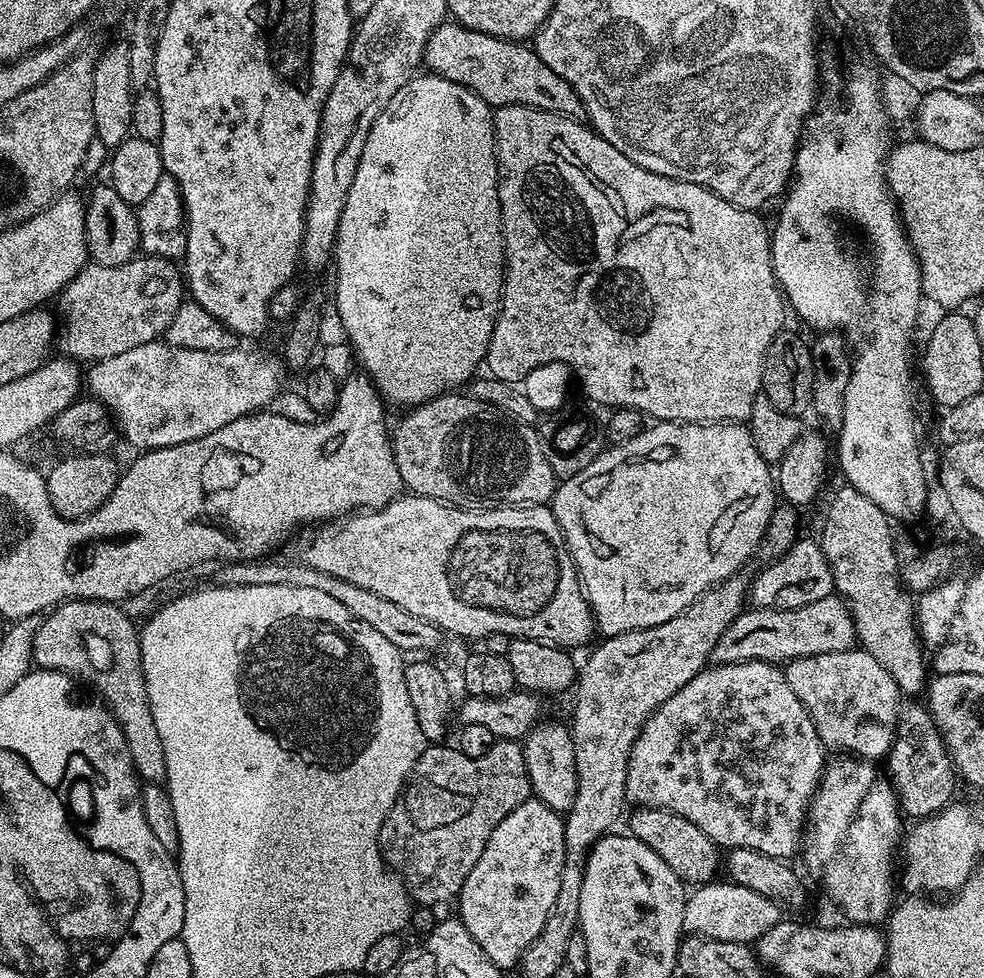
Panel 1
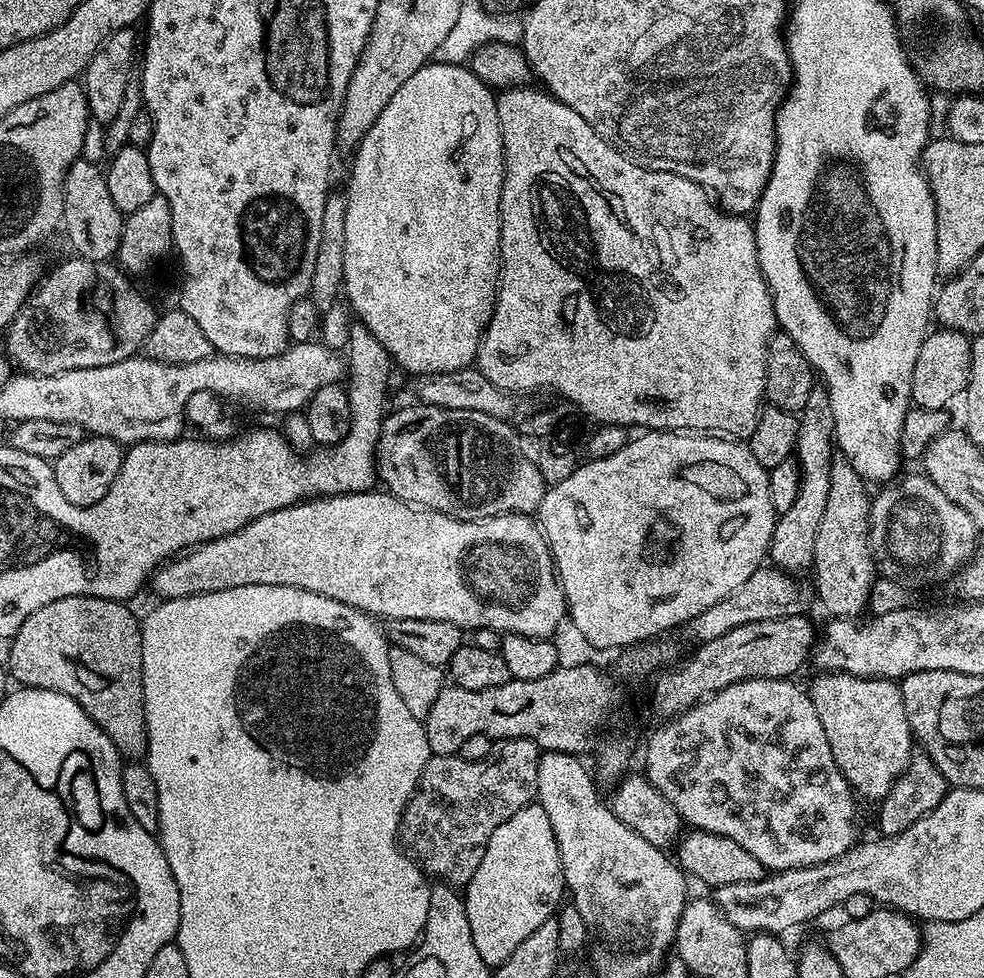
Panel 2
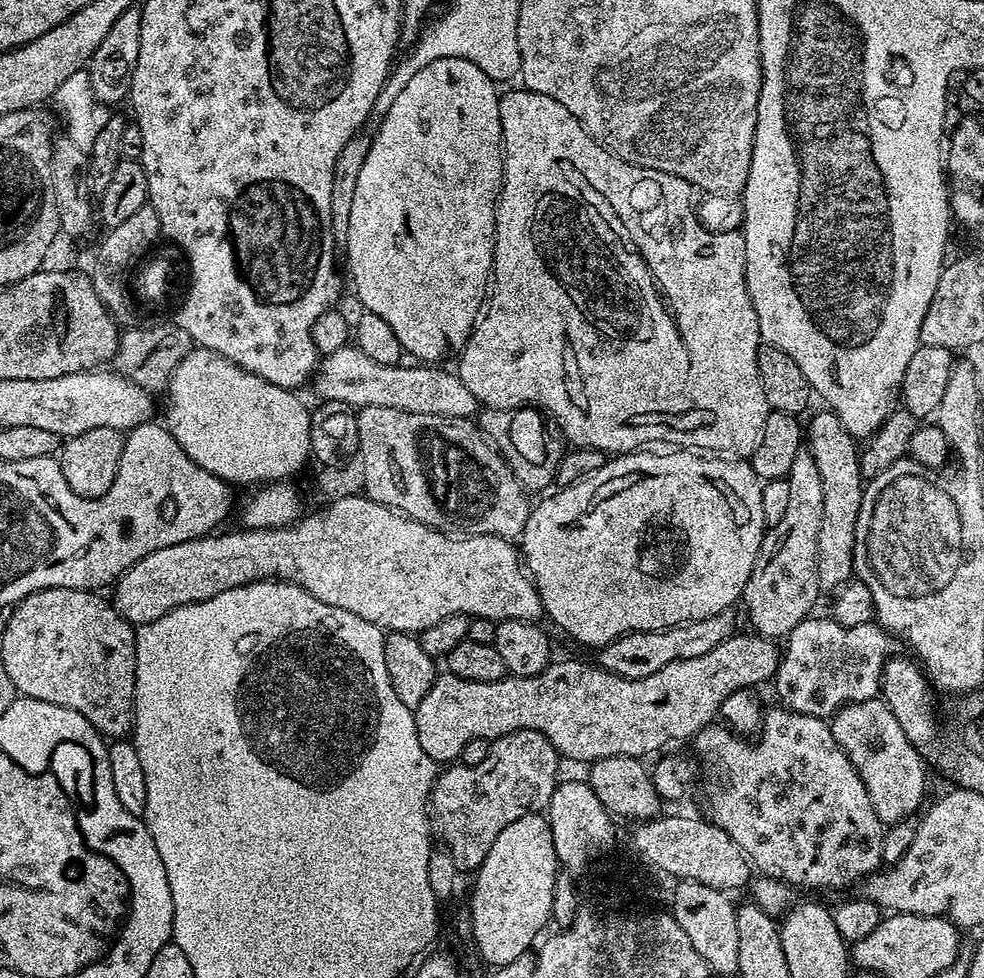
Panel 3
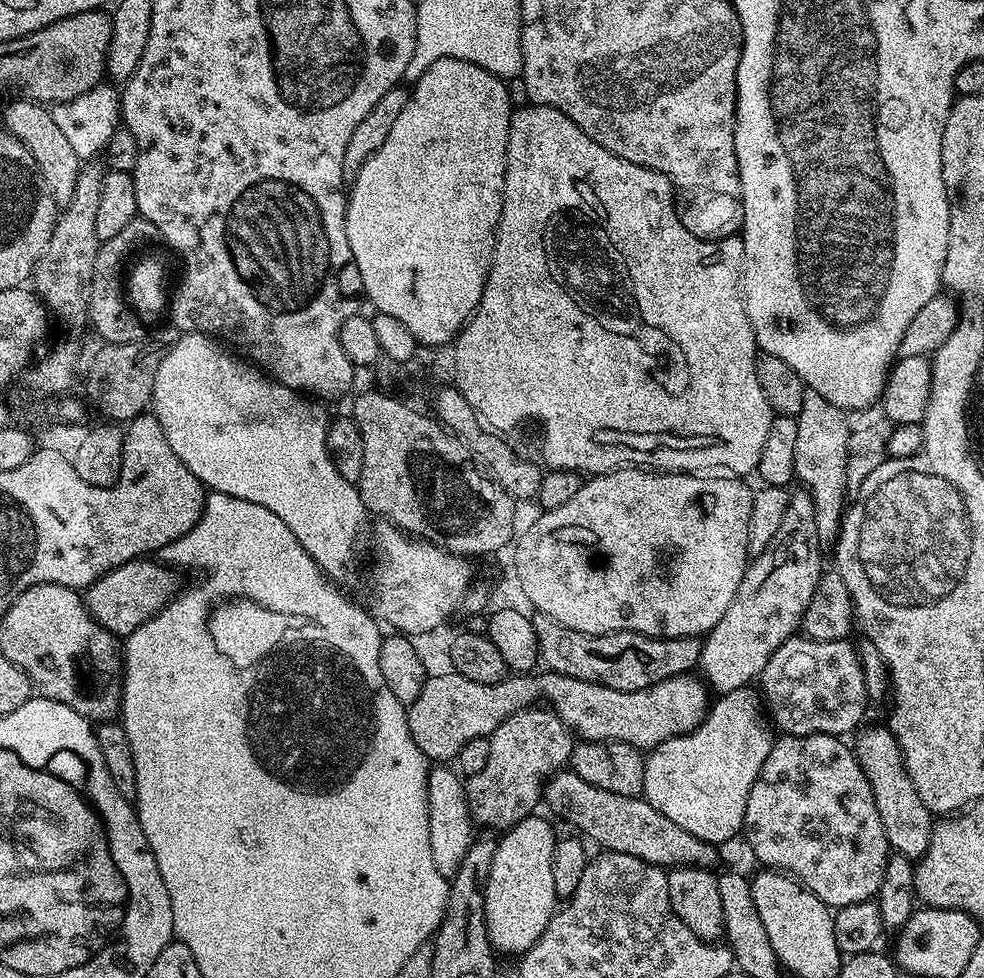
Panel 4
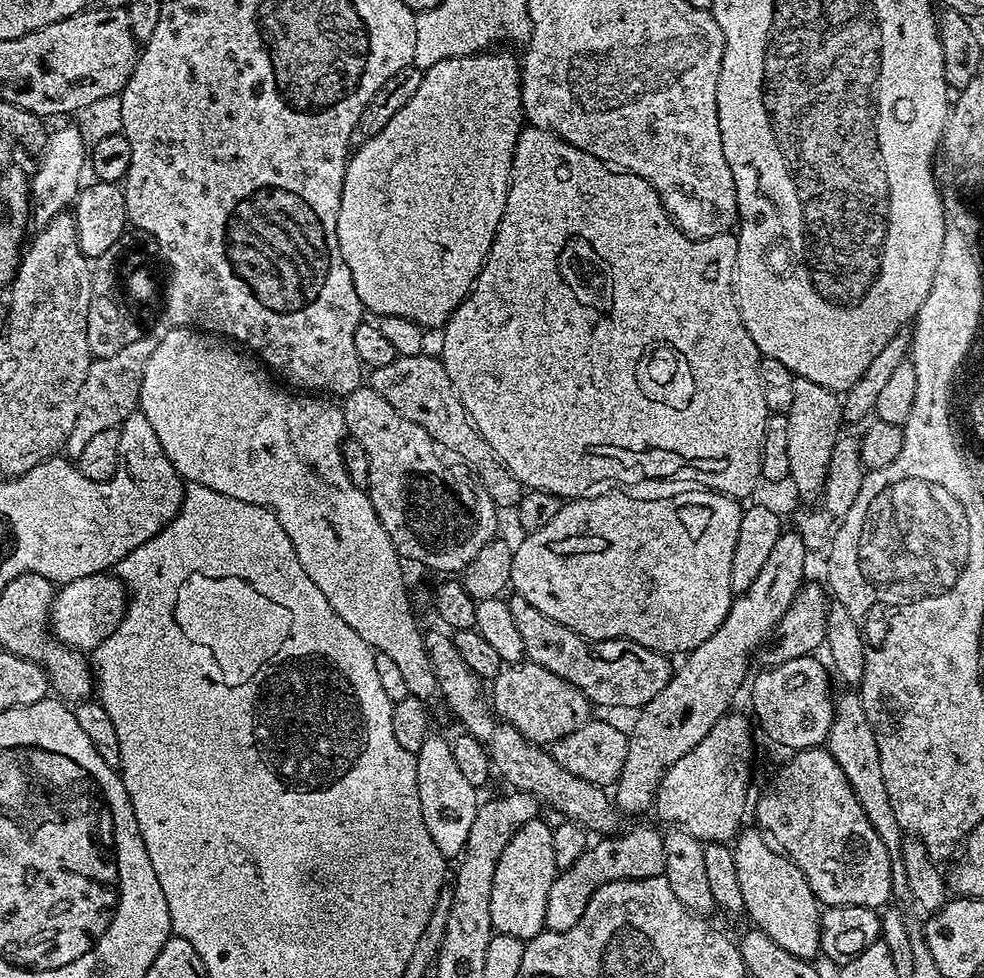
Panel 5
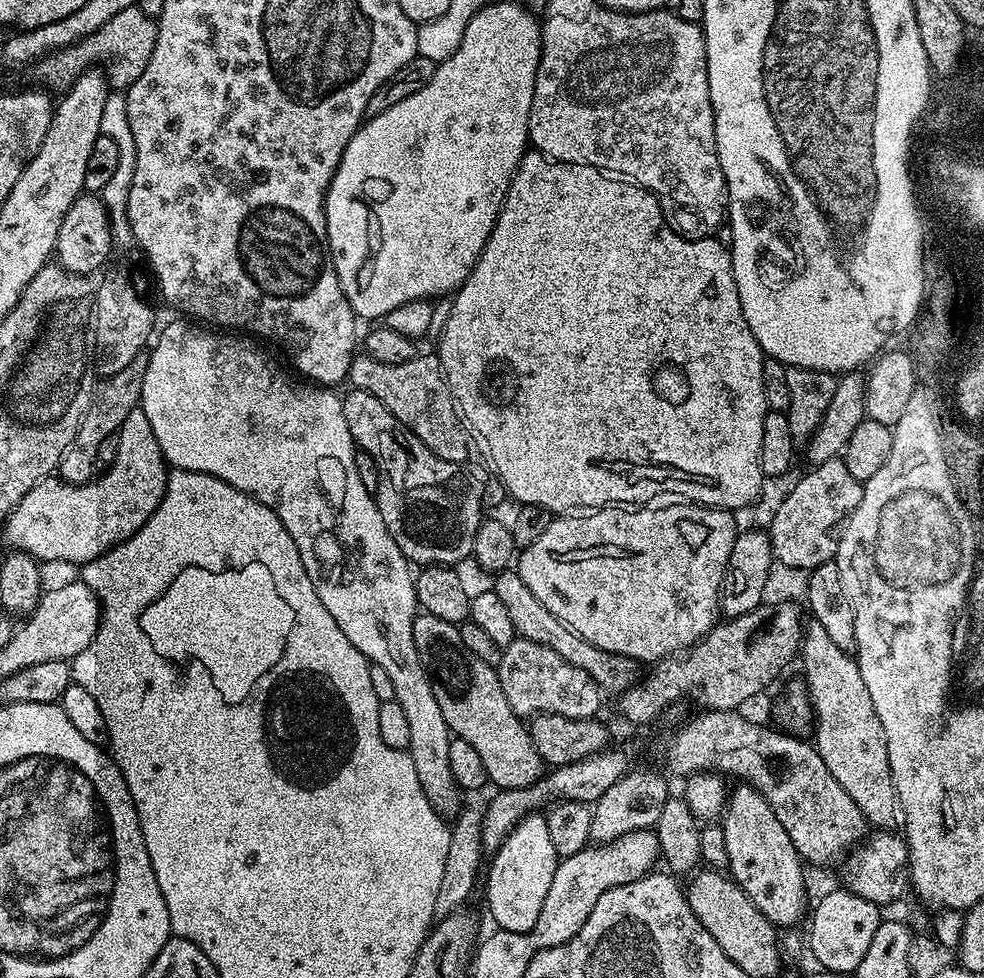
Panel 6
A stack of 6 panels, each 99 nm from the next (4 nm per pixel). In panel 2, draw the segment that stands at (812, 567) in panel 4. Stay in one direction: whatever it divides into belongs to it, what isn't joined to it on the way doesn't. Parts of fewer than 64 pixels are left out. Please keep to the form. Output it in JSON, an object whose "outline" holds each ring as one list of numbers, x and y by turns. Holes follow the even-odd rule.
{"outline":[[813,386,810,398,806,398,806,406,798,415,800,425,794,453,794,459,800,466,798,498,794,498,790,510,779,513,770,549,771,563,789,574,803,573,800,572,803,568,811,569,814,538,818,538,818,525,822,523,822,514,826,514,826,502,830,495,830,466,834,459,836,423,834,406,830,404,827,388]]}

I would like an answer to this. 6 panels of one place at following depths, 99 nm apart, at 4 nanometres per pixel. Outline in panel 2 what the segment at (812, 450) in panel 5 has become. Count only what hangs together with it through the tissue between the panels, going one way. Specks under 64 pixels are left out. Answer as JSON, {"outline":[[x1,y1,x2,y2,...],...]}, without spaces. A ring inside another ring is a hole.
{"outline":[[843,458,833,459,830,466,830,495,826,514,818,525,818,538,814,538,814,558,811,571,816,572,814,596,832,618,856,618,867,609,872,581,877,579,878,565,868,542,868,515,872,509,869,485]]}

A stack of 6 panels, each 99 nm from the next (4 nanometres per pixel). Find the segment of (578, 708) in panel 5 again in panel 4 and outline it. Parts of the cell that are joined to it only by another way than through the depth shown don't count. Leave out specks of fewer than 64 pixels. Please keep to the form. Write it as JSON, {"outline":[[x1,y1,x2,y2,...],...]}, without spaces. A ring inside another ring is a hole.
{"outline":[[533,706,510,714,510,718,506,718,506,722,502,722,502,726,498,726,498,730,492,732,488,741,490,758,486,761,486,766,479,774,469,776,466,780,468,813,477,825,485,824,485,829,507,830,537,811,536,803,538,805,541,803,548,777,561,771,571,761,574,733,571,728,564,725,562,718,558,718,551,708]]}

